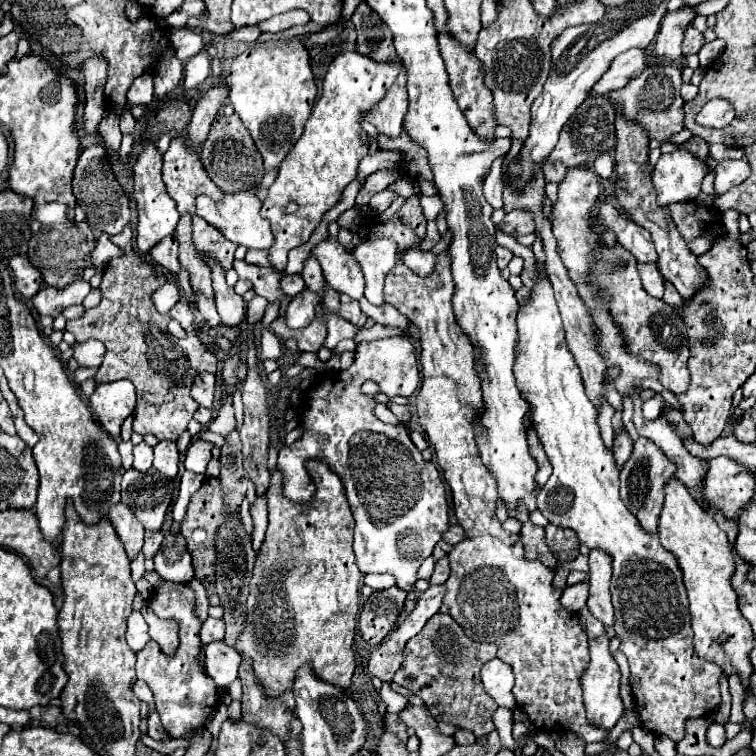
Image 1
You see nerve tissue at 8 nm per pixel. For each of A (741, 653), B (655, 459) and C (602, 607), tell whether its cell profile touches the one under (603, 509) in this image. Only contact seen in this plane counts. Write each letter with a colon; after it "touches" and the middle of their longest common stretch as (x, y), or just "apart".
A: touches (688, 605)
B: touches (629, 509)
C: touches (610, 580)

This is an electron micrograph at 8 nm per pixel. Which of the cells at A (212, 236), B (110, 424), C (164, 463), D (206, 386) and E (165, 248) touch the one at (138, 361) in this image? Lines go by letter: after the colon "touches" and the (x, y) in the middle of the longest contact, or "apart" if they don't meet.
A: apart
B: touches (127, 380)
C: touches (168, 439)
D: touches (191, 384)
E: touches (158, 266)

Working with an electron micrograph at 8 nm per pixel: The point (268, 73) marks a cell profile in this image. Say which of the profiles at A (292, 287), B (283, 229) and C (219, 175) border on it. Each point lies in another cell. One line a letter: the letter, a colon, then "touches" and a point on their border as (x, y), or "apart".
A: apart
B: touches (304, 125)
C: touches (252, 138)

